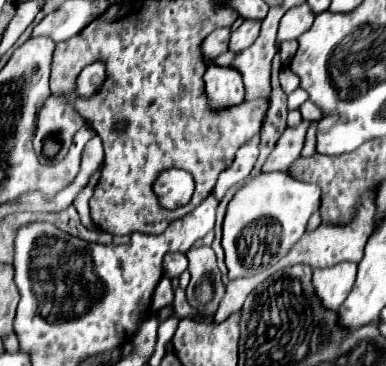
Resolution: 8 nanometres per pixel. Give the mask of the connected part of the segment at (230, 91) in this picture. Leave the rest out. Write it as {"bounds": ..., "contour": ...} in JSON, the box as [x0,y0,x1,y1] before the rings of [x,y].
{"bounds":[204,63,244,111],"contour":[[[208,63],[204,75],[204,91],[208,97],[208,107],[212,111],[222,111],[244,101],[244,85],[242,75],[230,67],[216,67]]]}

